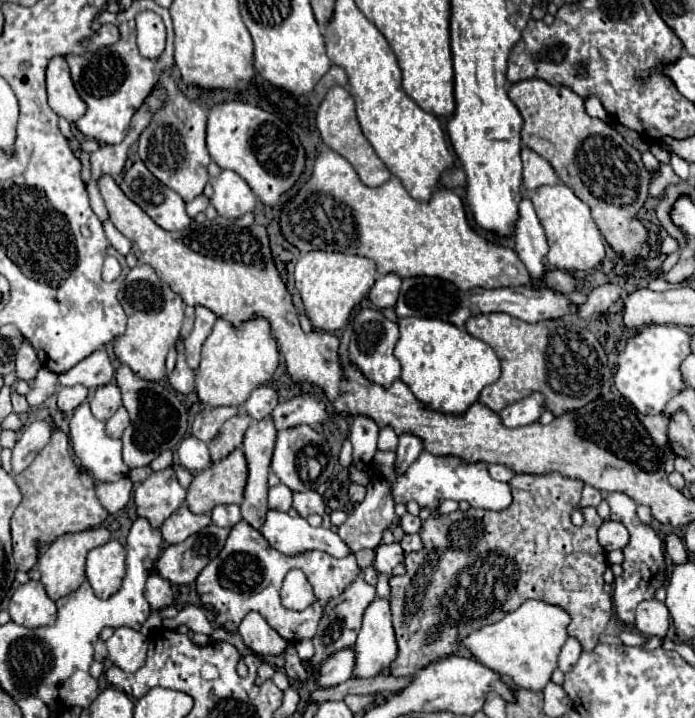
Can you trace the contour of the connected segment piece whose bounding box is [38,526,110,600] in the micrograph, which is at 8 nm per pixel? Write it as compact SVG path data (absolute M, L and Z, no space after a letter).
M102 526L98 528L90 528L90 530L84 530L80 534L64 534L60 536L56 542L52 542L46 552L40 554L38 558L38 568L40 568L40 582L44 584L46 588L46 594L52 598L52 600L58 600L62 596L68 596L72 594L74 590L78 590L78 586L86 580L86 574L84 574L84 564L86 564L86 556L92 548L98 548L98 546L104 546L106 542L110 540L110 532Z

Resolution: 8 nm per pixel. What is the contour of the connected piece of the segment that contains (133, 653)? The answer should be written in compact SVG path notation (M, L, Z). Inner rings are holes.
M116 628L106 642L108 660L124 672L136 672L146 662L146 638L132 628Z

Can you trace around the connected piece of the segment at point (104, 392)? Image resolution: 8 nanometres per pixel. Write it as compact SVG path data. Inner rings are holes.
M106 384L106 386L96 388L92 398L90 398L90 406L92 406L92 414L98 420L108 420L122 406L118 386L116 384Z

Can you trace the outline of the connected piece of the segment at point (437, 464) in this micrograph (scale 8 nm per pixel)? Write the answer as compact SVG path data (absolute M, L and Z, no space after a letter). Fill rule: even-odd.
M376 450L372 458L372 466L376 466L378 476L390 484L390 492L394 502L406 504L410 500L418 502L420 508L438 508L444 500L456 500L462 502L466 500L474 508L484 508L484 510L504 510L512 502L510 486L506 482L496 482L488 474L488 464L486 462L464 462L462 458L456 456L434 456L426 450L420 452L418 460L408 466L404 474L398 474L396 470L396 452L388 450Z

